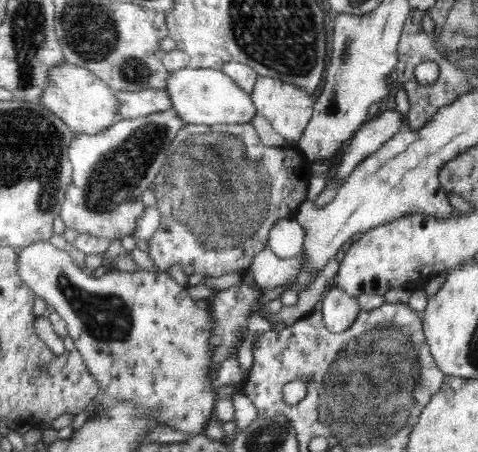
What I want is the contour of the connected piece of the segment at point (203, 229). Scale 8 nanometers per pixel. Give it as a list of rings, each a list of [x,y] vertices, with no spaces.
[[[244,123],[239,125],[190,125],[186,124],[180,129],[177,138],[168,146],[166,160],[163,168],[156,174],[156,178],[151,182],[151,190],[154,192],[157,200],[157,209],[160,211],[160,226],[148,240],[149,255],[155,262],[155,270],[167,273],[168,266],[182,265],[182,269],[191,274],[202,274],[205,277],[218,278],[224,274],[248,271],[254,256],[268,247],[269,230],[273,224],[280,219],[292,219],[299,209],[299,206],[306,200],[308,194],[308,182],[310,182],[310,165],[305,160],[304,155],[300,154],[298,148],[285,147],[278,148],[266,146],[259,137],[259,132],[253,127],[253,124]]]

